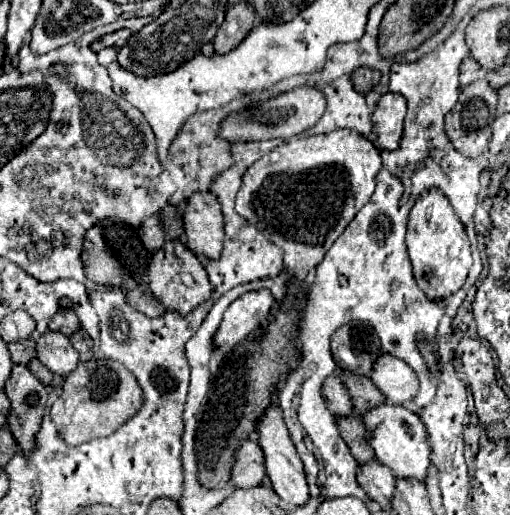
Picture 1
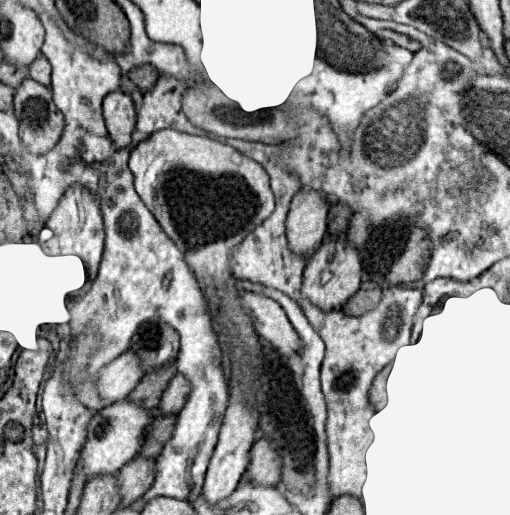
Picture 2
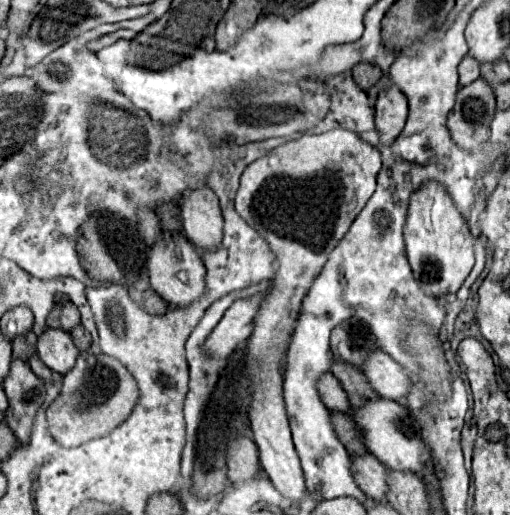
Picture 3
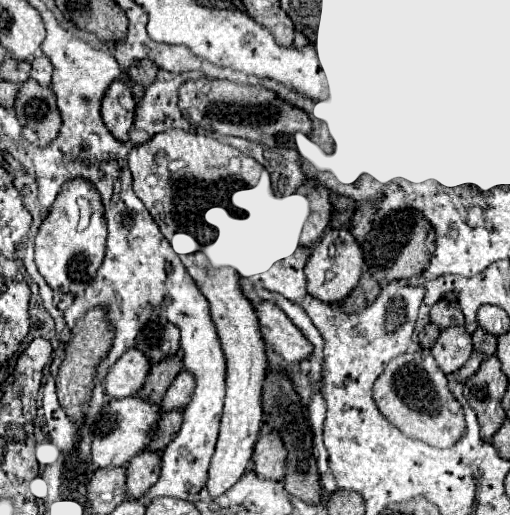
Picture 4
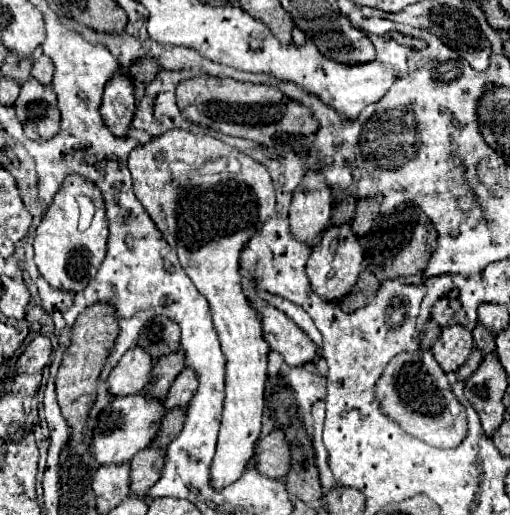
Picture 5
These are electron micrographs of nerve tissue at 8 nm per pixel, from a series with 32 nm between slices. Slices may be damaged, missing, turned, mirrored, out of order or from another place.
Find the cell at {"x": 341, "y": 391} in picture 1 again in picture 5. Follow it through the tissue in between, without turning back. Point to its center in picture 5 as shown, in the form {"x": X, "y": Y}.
{"x": 181, "y": 393}

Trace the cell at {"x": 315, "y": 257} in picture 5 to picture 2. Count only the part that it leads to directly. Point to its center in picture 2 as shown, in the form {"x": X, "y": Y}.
{"x": 340, "y": 255}

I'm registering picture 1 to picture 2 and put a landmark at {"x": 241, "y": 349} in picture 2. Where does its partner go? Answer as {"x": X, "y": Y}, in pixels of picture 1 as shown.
{"x": 268, "y": 349}

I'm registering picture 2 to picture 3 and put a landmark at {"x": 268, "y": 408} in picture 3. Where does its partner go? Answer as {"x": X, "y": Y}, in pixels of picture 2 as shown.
{"x": 241, "y": 408}

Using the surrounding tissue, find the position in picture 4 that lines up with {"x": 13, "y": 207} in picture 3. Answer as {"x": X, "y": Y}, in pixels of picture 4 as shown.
{"x": 496, "y": 207}

